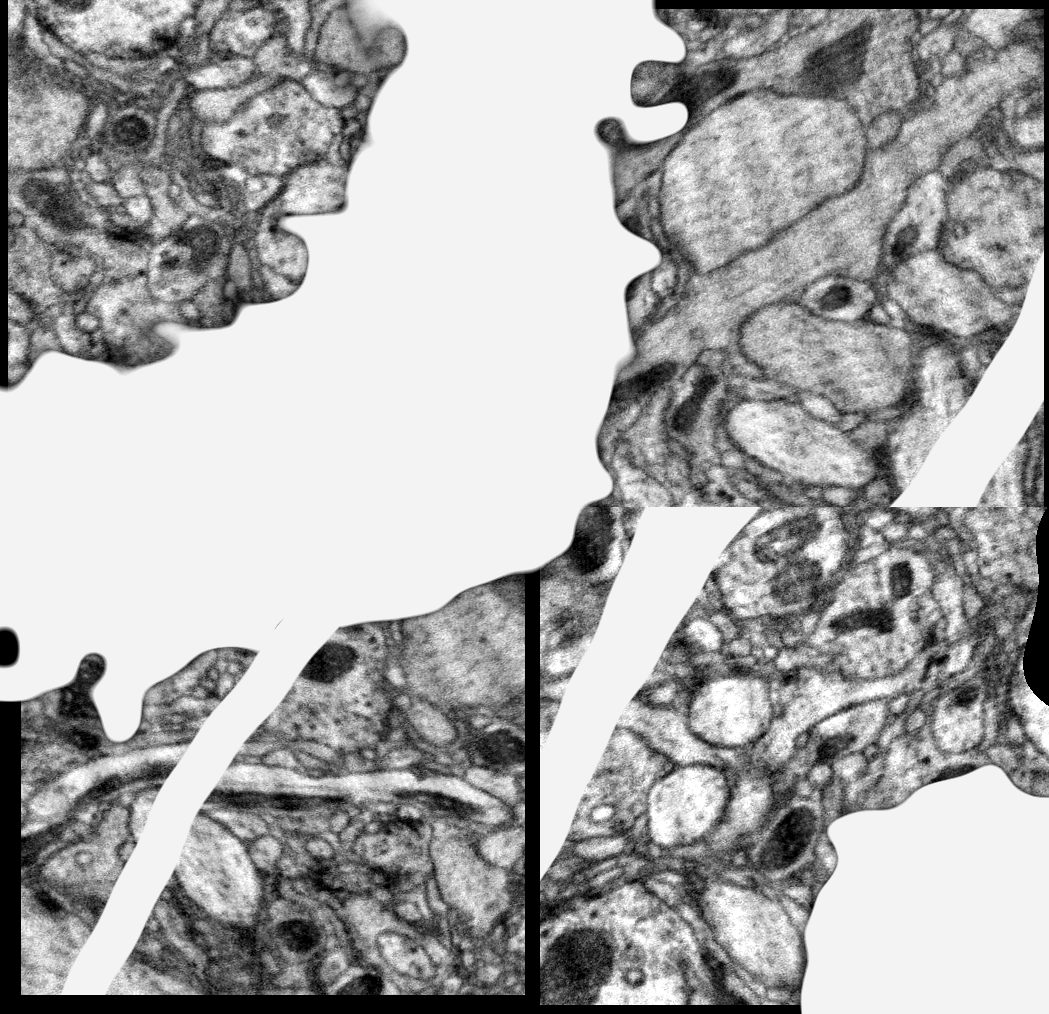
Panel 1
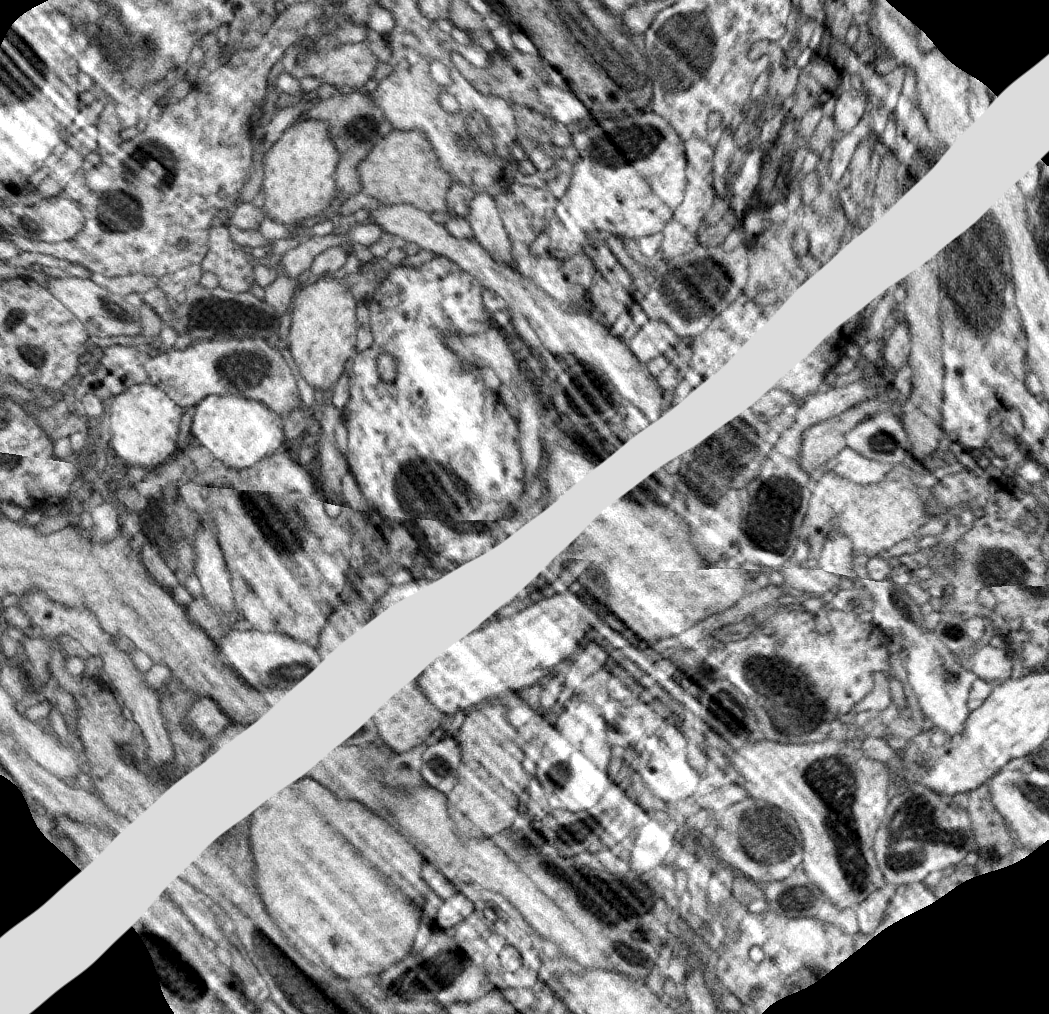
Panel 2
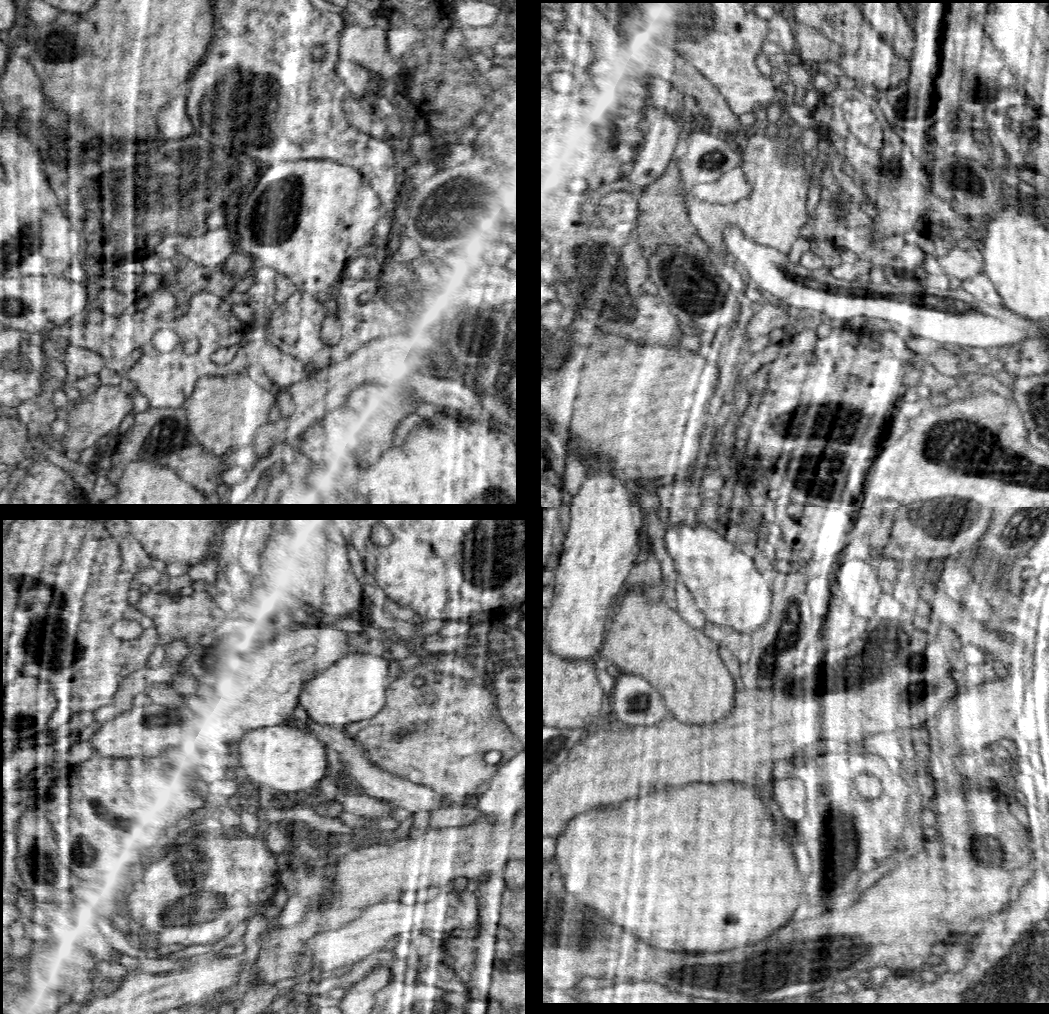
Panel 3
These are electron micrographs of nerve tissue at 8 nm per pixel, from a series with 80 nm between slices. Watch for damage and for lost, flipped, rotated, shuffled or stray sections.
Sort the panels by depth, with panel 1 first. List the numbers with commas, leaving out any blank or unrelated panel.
1, 3, 2

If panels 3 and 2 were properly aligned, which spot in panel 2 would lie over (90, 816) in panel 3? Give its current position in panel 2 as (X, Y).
(0, 316)

